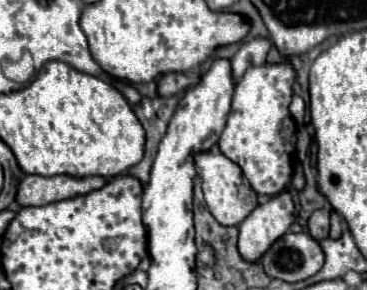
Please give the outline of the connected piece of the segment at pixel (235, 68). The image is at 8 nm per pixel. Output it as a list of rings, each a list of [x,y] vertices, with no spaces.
[[[261,37],[243,43],[241,49],[235,53],[235,57],[231,59],[233,83],[237,83],[251,65],[263,65],[269,47],[271,47],[271,43],[267,39],[261,39]]]

